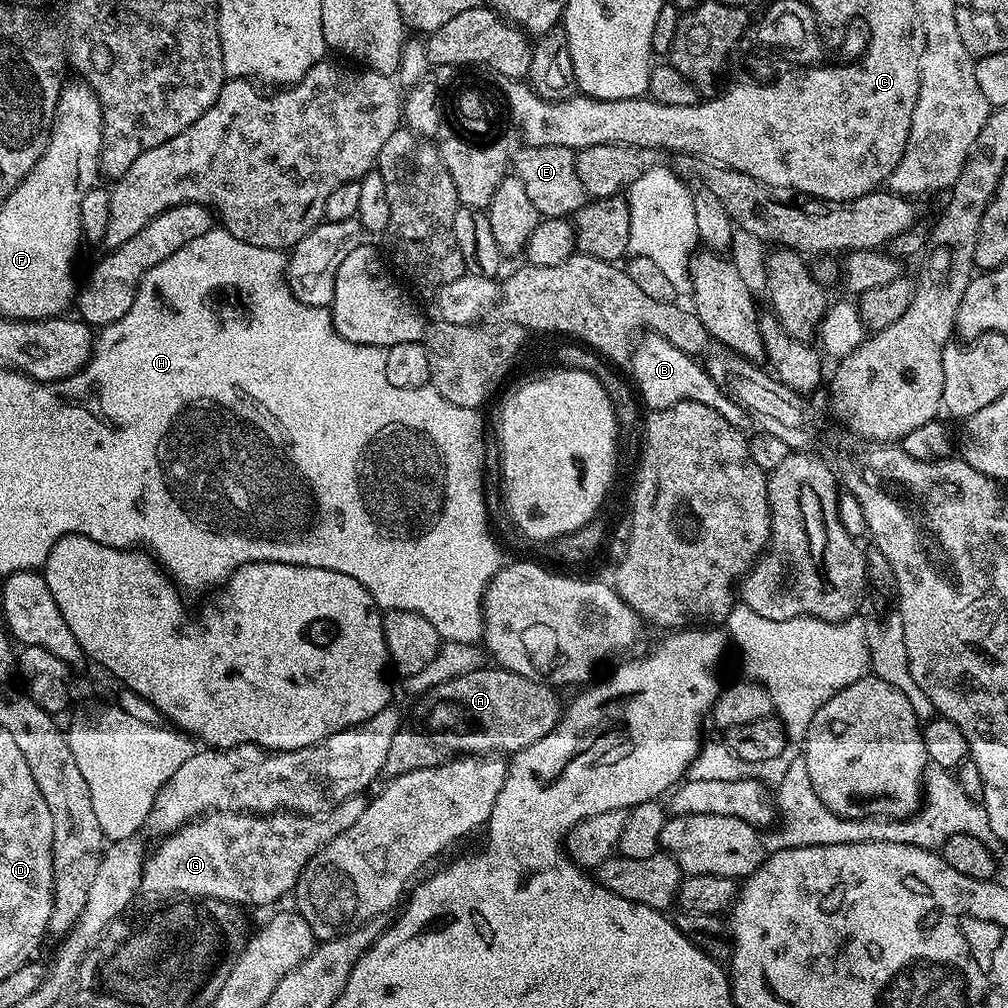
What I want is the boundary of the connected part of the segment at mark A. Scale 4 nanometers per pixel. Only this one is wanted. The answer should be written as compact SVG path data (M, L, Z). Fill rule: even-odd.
M481 666L478 670L456 676L431 688L423 697L424 724L427 735L433 741L445 744L449 753L466 756L490 756L493 754L515 754L526 746L534 746L538 738L546 738L558 726L562 715L562 703L555 687L540 680L531 680L522 674L514 674L499 666Z

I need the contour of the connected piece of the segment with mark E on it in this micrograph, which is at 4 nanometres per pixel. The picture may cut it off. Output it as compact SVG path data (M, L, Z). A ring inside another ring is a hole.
M520 146L510 160L511 171L526 186L526 195L544 218L571 217L586 202L582 181L578 179L576 152L566 146Z

